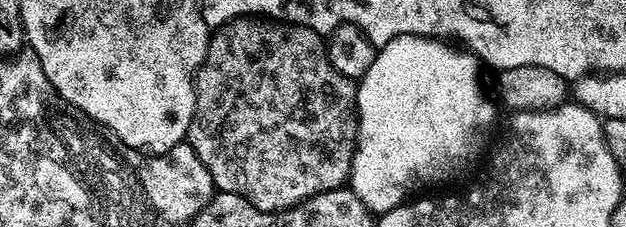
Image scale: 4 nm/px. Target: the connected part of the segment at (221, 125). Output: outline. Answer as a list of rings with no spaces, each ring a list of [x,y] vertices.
[[[241,17],[229,19],[221,27],[211,32],[208,52],[200,70],[196,72],[196,108],[190,121],[186,142],[198,153],[198,161],[206,165],[212,178],[213,188],[217,192],[234,193],[250,205],[263,211],[284,211],[287,207],[296,207],[304,199],[312,199],[327,191],[341,190],[349,182],[352,171],[352,155],[356,152],[356,89],[357,84],[347,79],[328,60],[328,48],[323,34],[297,23],[277,21],[267,17]]]

